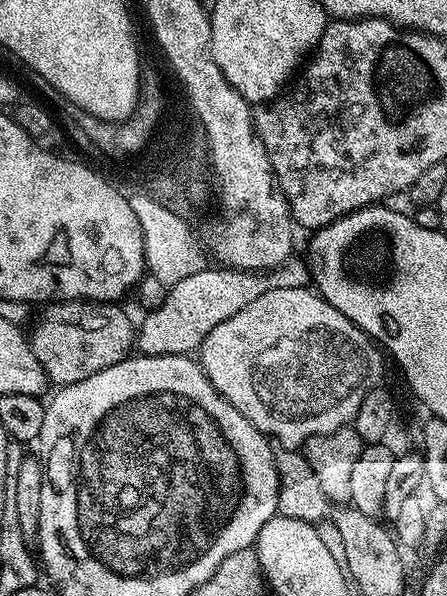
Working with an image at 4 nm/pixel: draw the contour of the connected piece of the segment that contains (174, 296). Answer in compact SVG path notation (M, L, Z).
M290 258L278 268L259 272L241 272L239 269L223 266L205 266L198 274L190 274L190 278L182 278L182 282L171 285L166 294L166 302L162 306L151 309L144 321L139 321L138 331L134 336L134 344L145 356L182 356L192 354L199 349L200 343L214 330L214 326L222 326L226 318L234 318L242 306L250 306L254 298L262 298L271 288L302 288L306 284L306 264L297 258Z

